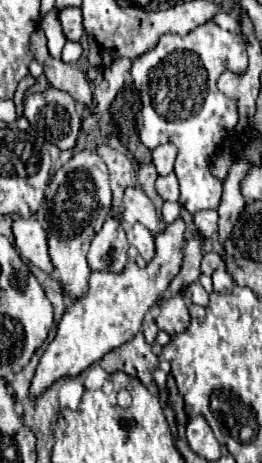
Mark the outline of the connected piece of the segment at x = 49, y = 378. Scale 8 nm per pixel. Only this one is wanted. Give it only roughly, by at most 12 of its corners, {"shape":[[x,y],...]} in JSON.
{"shape":[[184,223],[156,257],[92,271],[36,367],[30,395],[140,331],[182,265]]}

